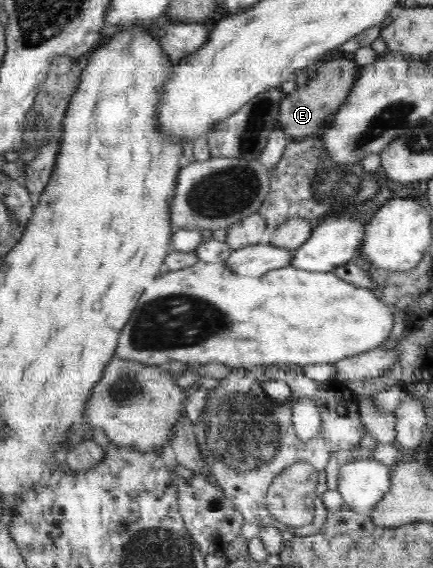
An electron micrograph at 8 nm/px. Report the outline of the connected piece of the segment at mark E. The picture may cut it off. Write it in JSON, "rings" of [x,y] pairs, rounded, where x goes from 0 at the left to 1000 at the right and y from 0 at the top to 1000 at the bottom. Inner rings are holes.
{"rings":[[[778,99],[746,113],[732,123],[727,137],[709,150],[691,150],[649,178],[644,190],[644,222],[667,246],[704,245],[734,238],[751,210],[769,194],[781,194],[820,148],[829,116],[808,99]]]}

